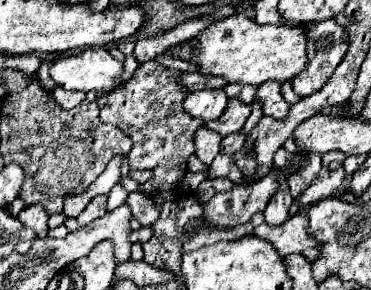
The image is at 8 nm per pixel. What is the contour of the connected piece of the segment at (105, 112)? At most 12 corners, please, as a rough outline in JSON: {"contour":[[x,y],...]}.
{"contour":[[156,61],[96,99],[132,139],[148,197],[180,189],[200,119],[180,71]]}

